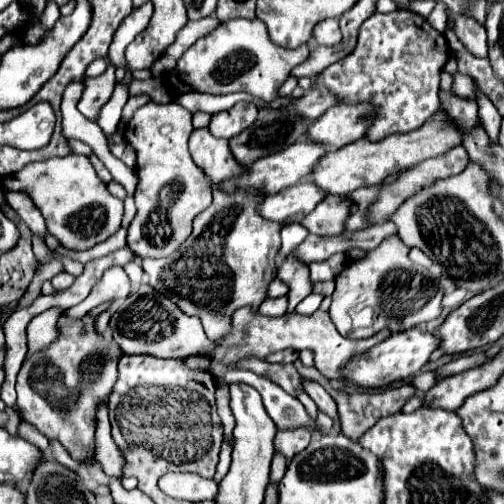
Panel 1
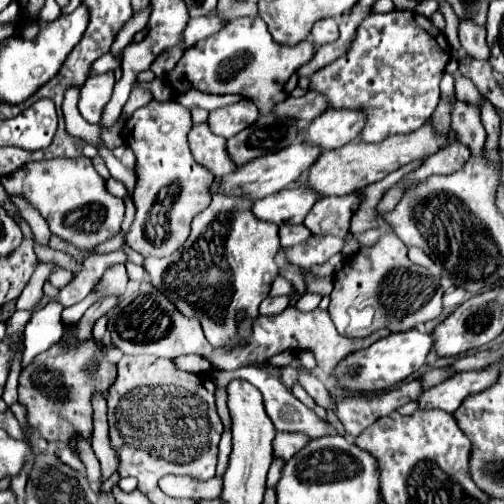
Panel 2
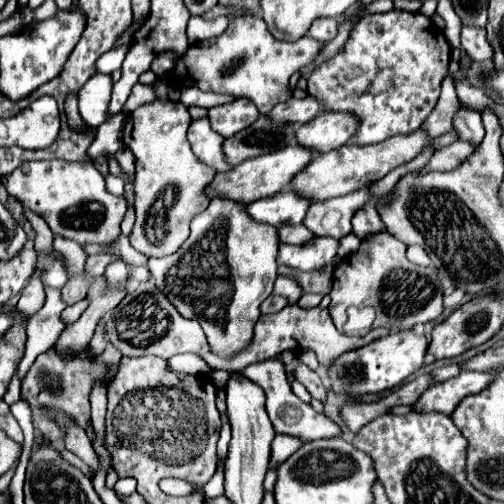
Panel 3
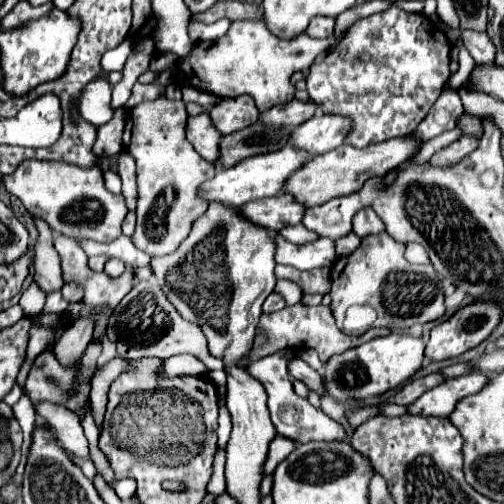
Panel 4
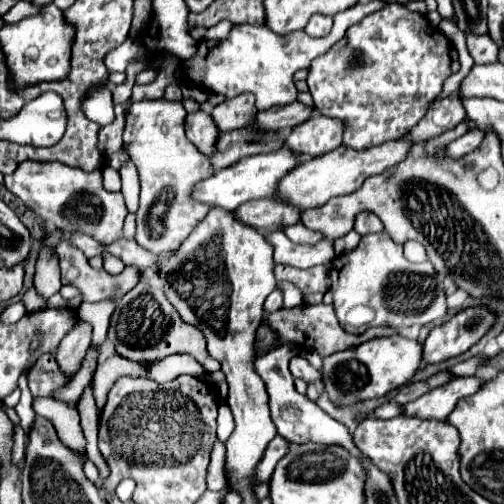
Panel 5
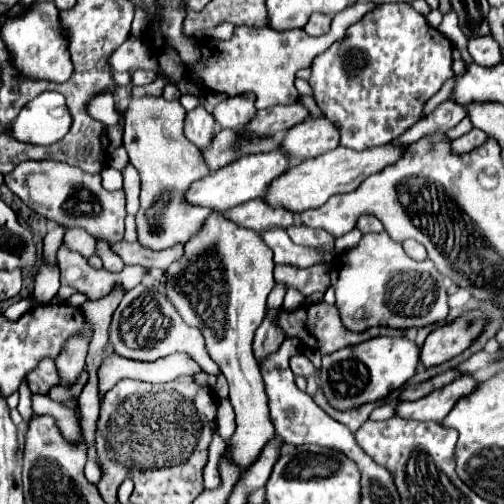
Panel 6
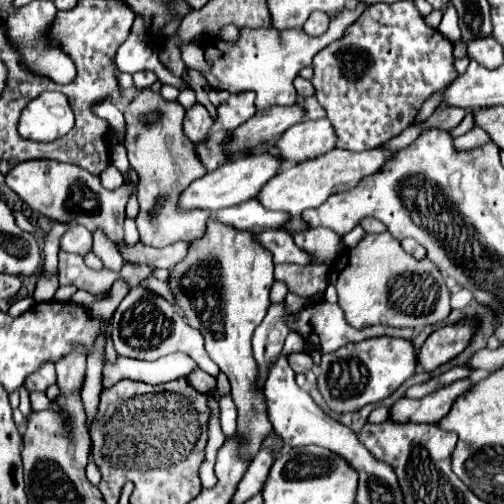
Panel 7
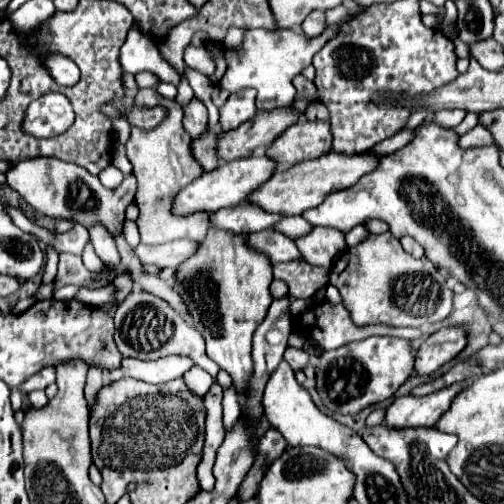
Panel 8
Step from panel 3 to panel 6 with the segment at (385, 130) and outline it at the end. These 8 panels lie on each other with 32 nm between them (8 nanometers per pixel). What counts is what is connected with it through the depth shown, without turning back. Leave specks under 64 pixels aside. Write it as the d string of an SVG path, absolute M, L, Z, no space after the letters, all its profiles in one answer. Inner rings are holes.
M380 4L376 10L368 12L360 22L352 24L342 40L338 40L326 52L322 52L320 56L314 58L314 62L312 62L312 74L308 78L308 84L312 86L312 96L314 96L316 104L318 104L318 108L324 112L326 118L330 118L332 122L338 124L338 128L340 128L340 146L346 146L346 148L352 148L352 150L364 150L364 148L388 144L388 142L396 140L398 136L402 136L408 128L412 128L422 118L424 104L452 76L454 76L454 72L452 72L452 42L444 34L440 34L436 28L430 28L428 22L426 22L426 18L422 14L418 14L416 10L412 10L410 4Z

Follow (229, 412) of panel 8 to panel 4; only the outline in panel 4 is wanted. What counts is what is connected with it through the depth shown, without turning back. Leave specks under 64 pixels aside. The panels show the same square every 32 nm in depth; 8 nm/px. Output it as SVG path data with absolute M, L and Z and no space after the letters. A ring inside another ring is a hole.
M220 408L220 418L218 418L218 448L226 448L226 442L230 440L230 430L232 430L232 422L230 422L230 414L226 408Z

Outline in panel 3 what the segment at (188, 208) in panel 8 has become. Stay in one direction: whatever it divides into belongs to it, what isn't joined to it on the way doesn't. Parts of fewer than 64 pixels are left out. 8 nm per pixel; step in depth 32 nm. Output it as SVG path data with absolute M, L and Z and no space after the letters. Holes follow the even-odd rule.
M290 144L288 148L282 148L280 152L270 152L268 156L256 156L252 160L246 160L238 166L234 166L230 172L226 174L216 174L216 178L212 180L212 184L206 188L206 194L210 198L228 198L234 202L252 202L252 200L260 200L266 196L272 196L280 190L284 190L292 178L296 174L300 174L314 158L314 152L310 148L304 148L300 144Z

